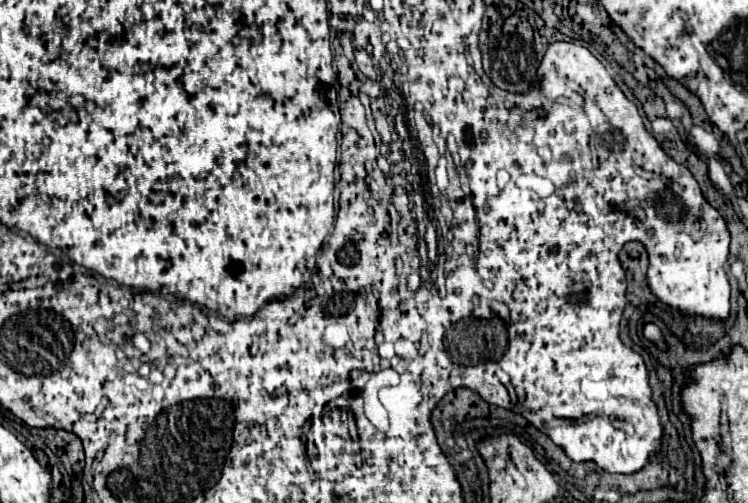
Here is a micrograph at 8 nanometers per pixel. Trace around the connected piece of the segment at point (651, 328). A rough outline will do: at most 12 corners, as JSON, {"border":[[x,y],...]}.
{"border":[[644,326],[644,336],[656,342],[660,348],[666,348],[658,326]]}

